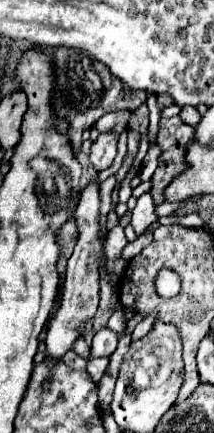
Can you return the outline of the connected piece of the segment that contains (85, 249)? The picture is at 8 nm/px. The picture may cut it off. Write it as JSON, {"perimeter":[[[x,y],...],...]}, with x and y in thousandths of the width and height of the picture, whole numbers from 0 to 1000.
{"perimeter":[[[458,423],[411,427],[364,464],[355,478],[355,520],[364,520],[364,561],[346,570],[346,584],[318,603],[308,617],[308,649],[299,649],[299,672],[290,672],[290,704],[262,718],[262,732],[234,741],[224,769],[215,769],[215,820],[224,824],[290,824],[308,811],[336,806],[336,792],[374,778],[364,764],[393,751],[402,737],[439,732],[449,714],[458,714],[458,598],[477,584],[477,566],[458,552],[458,478],[467,478],[467,455],[458,455]]]}

